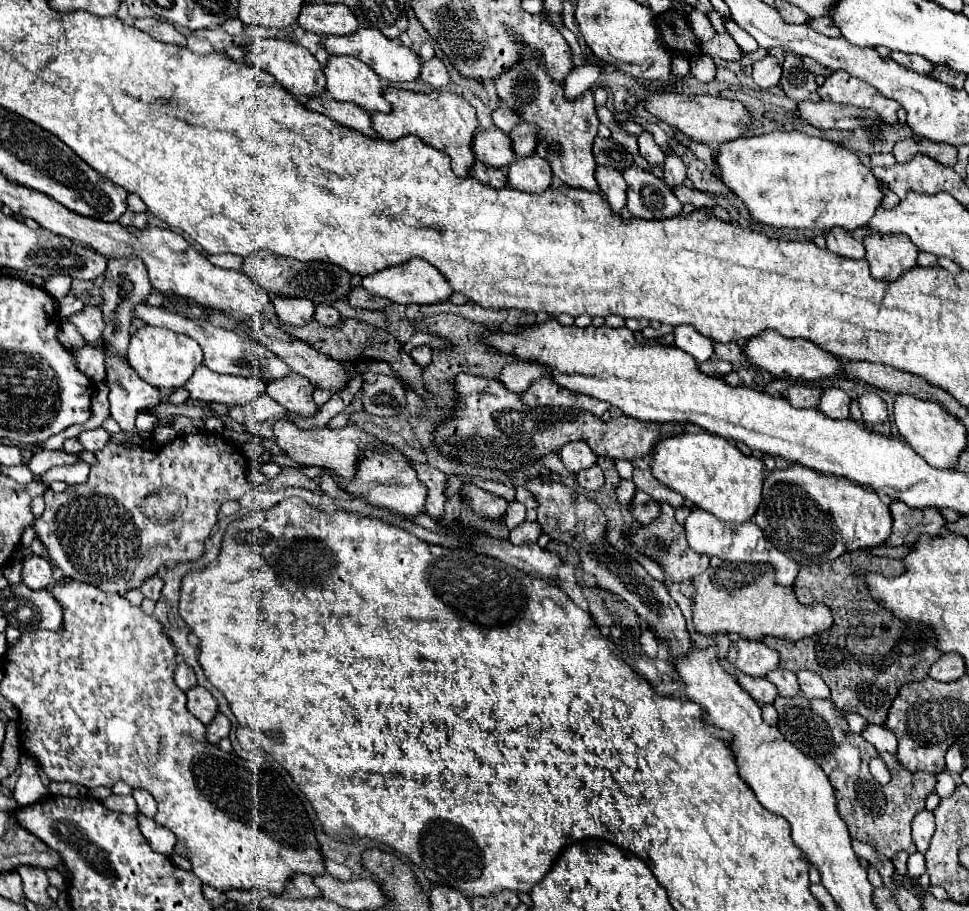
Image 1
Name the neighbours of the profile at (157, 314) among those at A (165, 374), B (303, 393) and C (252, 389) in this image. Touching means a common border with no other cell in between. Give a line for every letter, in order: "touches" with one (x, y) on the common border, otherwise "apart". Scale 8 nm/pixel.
A: touches (183, 334)
B: touches (279, 378)
C: touches (233, 374)

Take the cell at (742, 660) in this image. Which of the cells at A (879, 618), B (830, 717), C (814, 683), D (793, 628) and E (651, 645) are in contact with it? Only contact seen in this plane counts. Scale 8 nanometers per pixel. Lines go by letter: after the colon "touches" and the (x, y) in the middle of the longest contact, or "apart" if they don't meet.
A: touches (773, 650)
B: apart
C: apart
D: touches (746, 638)
E: apart

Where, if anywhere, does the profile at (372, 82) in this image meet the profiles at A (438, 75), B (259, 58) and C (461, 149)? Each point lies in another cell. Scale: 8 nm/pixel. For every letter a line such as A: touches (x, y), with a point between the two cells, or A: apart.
A: apart
B: touches (325, 77)
C: touches (387, 102)

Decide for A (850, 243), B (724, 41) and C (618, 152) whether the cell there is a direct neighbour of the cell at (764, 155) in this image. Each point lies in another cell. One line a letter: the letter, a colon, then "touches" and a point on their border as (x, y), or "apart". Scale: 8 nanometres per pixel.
A: touches (838, 226)
B: apart
C: apart

